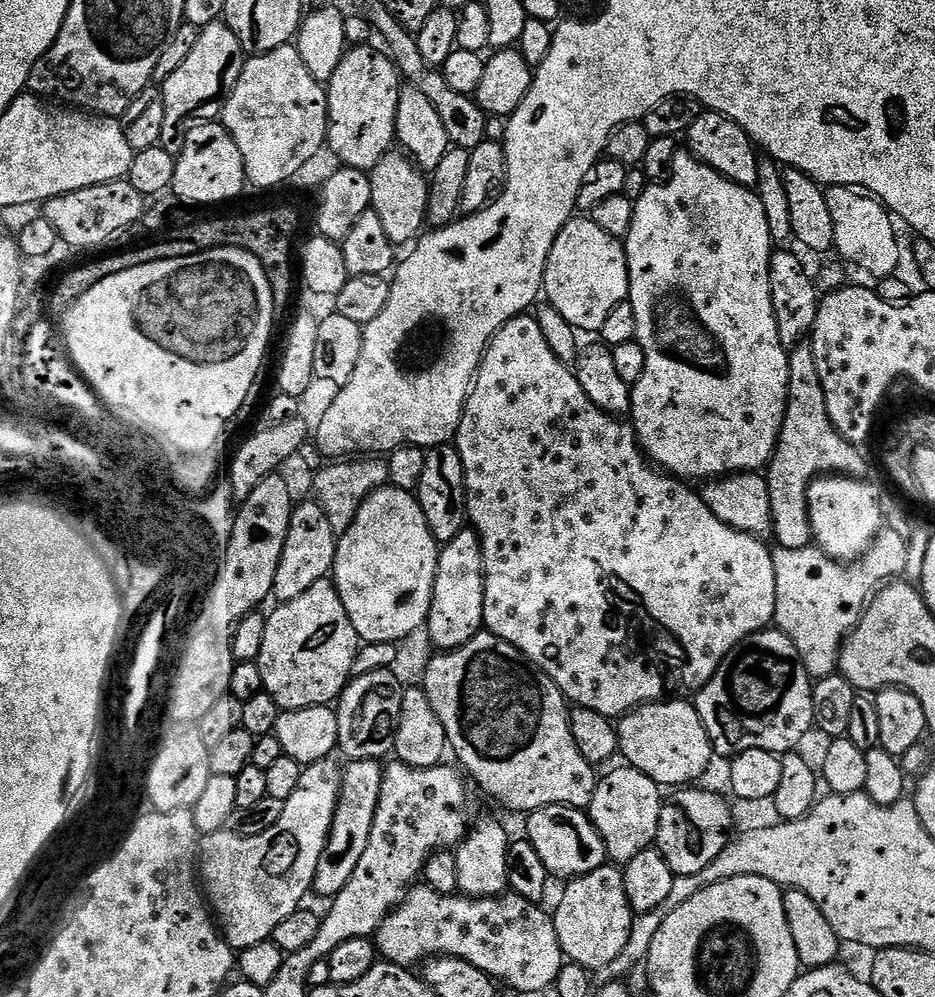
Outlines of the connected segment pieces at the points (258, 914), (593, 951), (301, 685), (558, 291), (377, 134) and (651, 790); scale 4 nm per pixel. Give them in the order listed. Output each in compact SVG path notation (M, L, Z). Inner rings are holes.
M336 758L319 760L304 768L298 782L298 790L284 801L282 818L262 834L239 836L236 832L225 830L203 837L200 841L198 872L202 877L202 888L206 899L218 921L222 938L234 950L243 950L258 946L258 942L272 939L274 930L290 918L290 914L301 911L308 892L313 891L312 883L318 870L318 858L322 858L324 847L328 845L328 836L332 833L332 823L336 817L336 807L340 801L340 792L344 788L344 768Z
M605 866L594 870L585 876L577 876L569 879L556 904L556 912L551 913L554 922L554 930L558 930L558 942L562 946L565 957L571 963L587 968L589 973L599 973L600 969L610 966L622 949L626 946L626 938L630 938L630 926L632 925L633 910L626 898L624 889L624 874L619 867Z
M331 579L314 582L306 594L285 604L277 603L275 607L272 613L267 613L266 635L262 638L260 657L255 661L262 674L264 691L278 702L281 710L290 712L319 704L331 705L353 679L354 658L362 646L354 622L350 622L350 614L346 614L346 606L342 606L335 583Z
M577 215L560 231L550 250L542 292L547 303L552 304L572 328L581 333L599 333L610 310L628 299L628 253L623 243L606 234L606 230L600 229L587 215Z
M349 47L344 53L338 70L328 79L326 91L328 94L328 138L326 145L337 155L345 168L362 168L371 170L375 164L393 147L396 140L395 116L398 114L398 104L402 89L402 77L396 71L391 56L383 51L375 52L375 47Z
M623 766L616 768L613 772L608 772L599 777L594 790L594 798L587 808L587 814L592 819L593 826L602 834L602 842L608 851L609 861L613 865L623 866L630 862L630 858L635 858L637 854L642 854L642 850L653 847L658 834L658 818L660 817L660 806L662 803L661 785L655 784L649 776L639 772L637 768Z

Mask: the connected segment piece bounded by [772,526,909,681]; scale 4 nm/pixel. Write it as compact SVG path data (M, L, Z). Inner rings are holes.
M881 527L880 533L871 548L864 553L859 562L841 563L838 560L831 560L825 552L815 546L790 550L789 548L777 547L772 554L774 562L774 586L776 587L776 619L775 627L790 642L794 642L794 650L802 658L802 666L806 666L808 675L813 681L821 680L827 676L837 675L840 662L840 649L851 632L856 629L868 607L874 593L881 586L903 577L908 570L908 542L888 527Z

